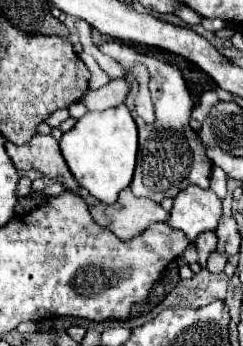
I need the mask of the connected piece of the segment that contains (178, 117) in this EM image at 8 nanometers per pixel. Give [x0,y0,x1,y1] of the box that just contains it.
[130,55,214,203]

